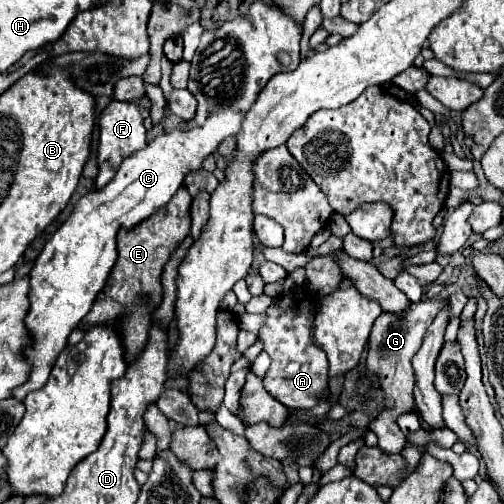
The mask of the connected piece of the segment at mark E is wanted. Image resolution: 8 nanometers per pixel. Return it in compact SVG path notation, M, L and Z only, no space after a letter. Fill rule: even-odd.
M182 185L176 191L176 195L164 207L160 207L154 215L150 215L148 219L144 219L142 223L138 223L132 229L120 229L120 233L118 233L118 261L108 277L104 291L98 293L90 313L80 323L80 327L90 329L94 325L118 321L118 327L124 337L128 363L132 363L132 359L136 361L136 357L144 351L144 347L148 343L152 311L162 301L160 275L162 275L166 261L174 253L174 249L190 233L190 225L192 225L190 223L192 219L188 217L190 205L192 205L192 197L186 191L186 185ZM142 295L148 295L150 299L144 301Z

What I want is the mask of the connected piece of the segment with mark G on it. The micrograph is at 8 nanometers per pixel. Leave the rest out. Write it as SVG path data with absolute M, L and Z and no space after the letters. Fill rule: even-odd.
M426 299L418 303L410 303L408 309L400 313L382 313L370 333L368 339L368 359L366 367L378 377L380 389L384 393L384 411L374 417L374 421L368 425L376 435L378 435L378 447L384 453L400 453L406 445L406 437L402 435L396 419L404 413L414 411L416 399L414 399L414 383L416 383L416 373L412 369L412 357L418 353L420 343L424 339L424 333L428 331L430 323L438 315L446 301L440 299Z

